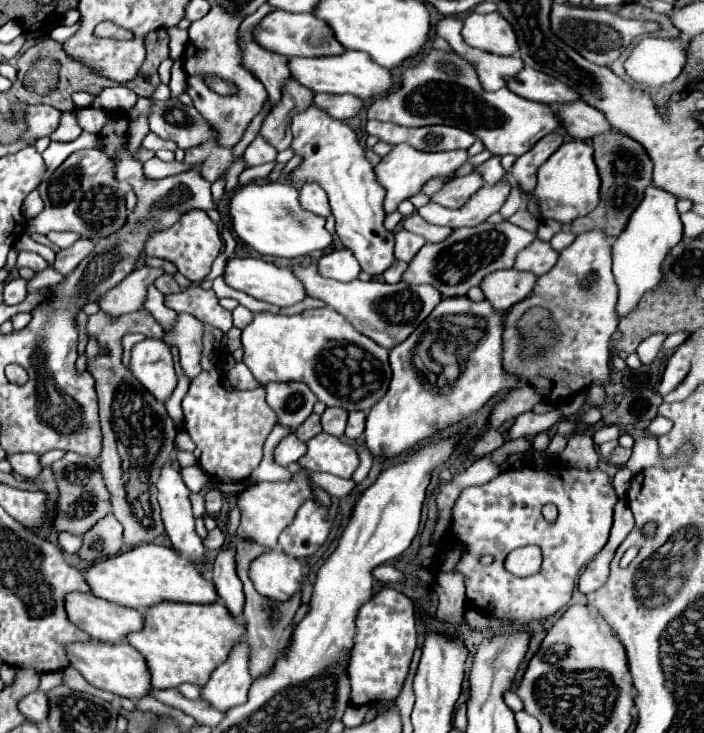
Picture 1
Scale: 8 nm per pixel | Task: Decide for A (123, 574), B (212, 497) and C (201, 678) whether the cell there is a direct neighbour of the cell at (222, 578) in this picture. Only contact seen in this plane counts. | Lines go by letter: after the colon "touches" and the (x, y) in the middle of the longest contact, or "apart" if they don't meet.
A: touches (214, 588)
B: apart
C: touches (227, 610)

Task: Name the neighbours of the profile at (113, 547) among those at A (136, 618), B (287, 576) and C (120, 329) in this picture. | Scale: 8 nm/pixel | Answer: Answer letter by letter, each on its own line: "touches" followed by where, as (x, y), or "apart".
A: apart
B: apart
C: touches (122, 527)

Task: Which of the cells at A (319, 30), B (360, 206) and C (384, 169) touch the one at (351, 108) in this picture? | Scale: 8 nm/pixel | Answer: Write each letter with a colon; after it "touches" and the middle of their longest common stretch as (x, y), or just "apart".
A: apart
B: touches (327, 113)
C: apart

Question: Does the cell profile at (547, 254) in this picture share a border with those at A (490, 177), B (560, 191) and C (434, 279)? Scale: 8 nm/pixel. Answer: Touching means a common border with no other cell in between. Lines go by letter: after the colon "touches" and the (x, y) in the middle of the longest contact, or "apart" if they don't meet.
A: apart
B: apart
C: touches (521, 251)

